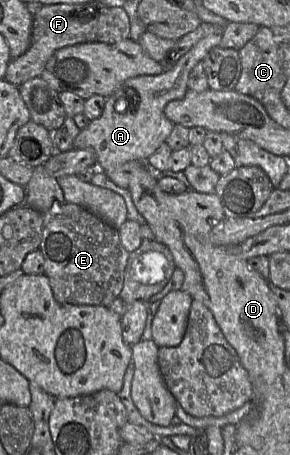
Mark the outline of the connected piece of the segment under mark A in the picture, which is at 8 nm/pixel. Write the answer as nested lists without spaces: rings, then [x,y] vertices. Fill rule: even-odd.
[[[214,33],[200,39],[174,66],[166,68],[159,75],[142,75],[126,80],[109,97],[99,118],[90,121],[74,140],[74,149],[93,149],[97,156],[98,168],[102,171],[114,169],[129,161],[146,160],[164,143],[175,124],[164,114],[165,106],[172,100],[182,99],[188,88],[188,77],[196,64],[216,46],[219,46],[221,34]],[[136,96],[136,102],[134,99]],[[126,97],[132,101],[133,109],[126,114],[118,113],[116,102]]]

